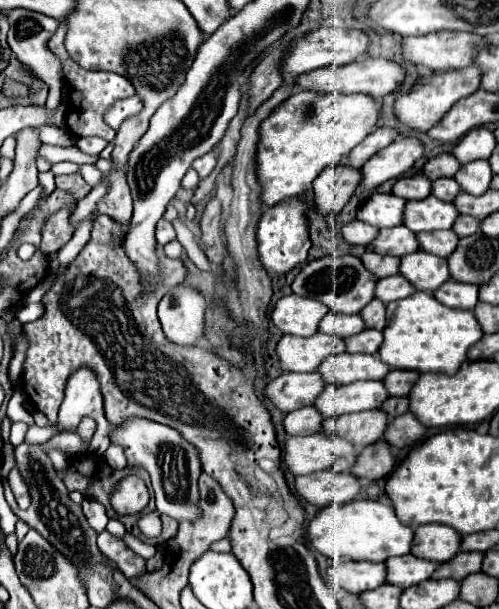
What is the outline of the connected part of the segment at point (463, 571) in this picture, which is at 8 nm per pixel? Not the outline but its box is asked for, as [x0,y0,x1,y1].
[447,551,483,581]

